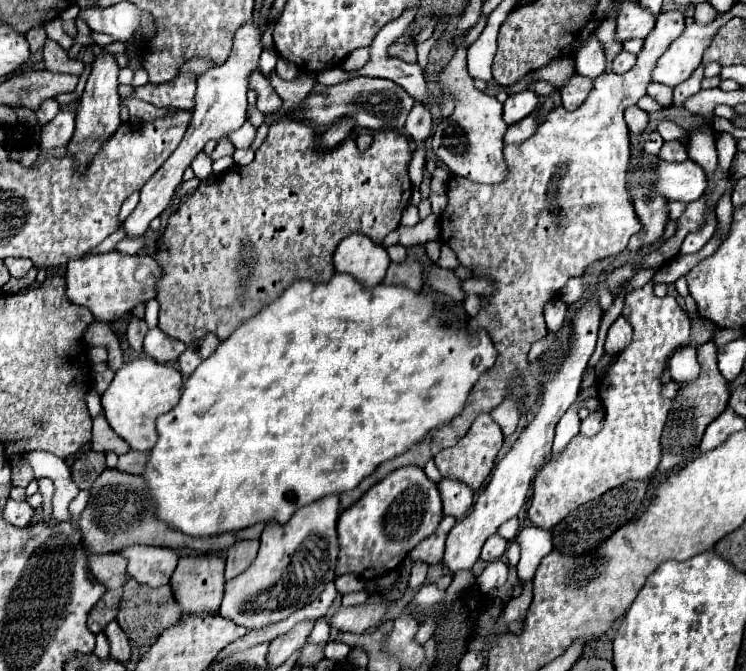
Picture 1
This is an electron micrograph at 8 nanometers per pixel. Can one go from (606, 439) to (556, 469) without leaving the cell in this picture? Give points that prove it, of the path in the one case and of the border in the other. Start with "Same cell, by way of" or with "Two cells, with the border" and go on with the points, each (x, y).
Same cell, by way of (582, 461)

